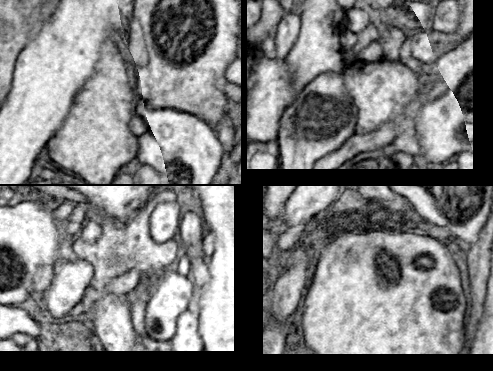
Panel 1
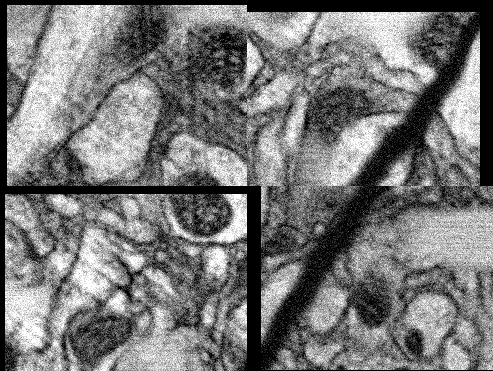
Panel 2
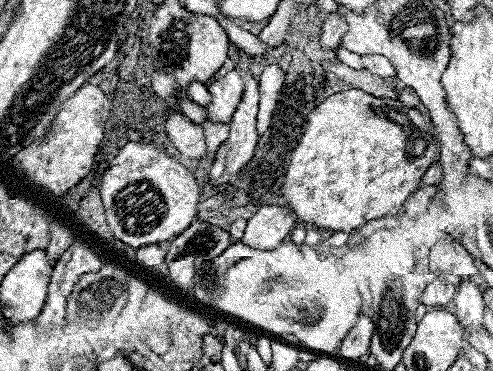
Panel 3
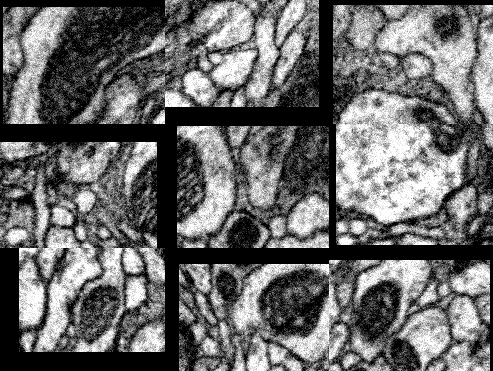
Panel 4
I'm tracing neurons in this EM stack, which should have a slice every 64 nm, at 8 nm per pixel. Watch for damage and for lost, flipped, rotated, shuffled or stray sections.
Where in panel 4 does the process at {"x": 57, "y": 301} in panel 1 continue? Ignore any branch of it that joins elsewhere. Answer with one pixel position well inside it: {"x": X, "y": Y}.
{"x": 329, "y": 349}

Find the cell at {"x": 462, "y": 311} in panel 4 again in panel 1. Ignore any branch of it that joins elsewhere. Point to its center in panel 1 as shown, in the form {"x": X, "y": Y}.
{"x": 191, "y": 224}

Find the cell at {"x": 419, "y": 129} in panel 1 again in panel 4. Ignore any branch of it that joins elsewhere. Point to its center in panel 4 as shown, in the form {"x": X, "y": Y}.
{"x": 303, "y": 301}

